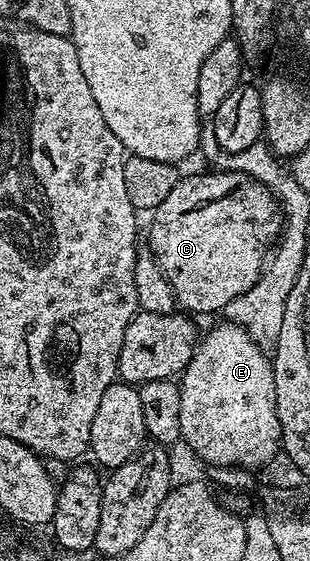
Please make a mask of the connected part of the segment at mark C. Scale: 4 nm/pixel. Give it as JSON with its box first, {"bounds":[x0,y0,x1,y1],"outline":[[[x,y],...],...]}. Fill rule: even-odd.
{"bounds":[148,169,283,315],"outline":[[[217,169],[207,171],[207,175],[190,175],[187,179],[186,176],[179,178],[178,183],[168,197],[165,197],[164,201],[152,211],[154,224],[150,227],[150,243],[148,243],[149,250],[153,251],[154,256],[157,257],[163,273],[166,274],[166,279],[174,290],[177,306],[190,313],[199,311],[202,315],[210,315],[213,311],[221,312],[233,299],[240,297],[248,289],[252,289],[252,285],[256,285],[256,281],[263,273],[263,268],[267,265],[268,256],[271,254],[275,244],[278,243],[283,229],[282,208],[279,206],[278,200],[274,198],[273,193],[264,184],[252,178],[252,176],[246,176],[242,172],[220,171]]]}

